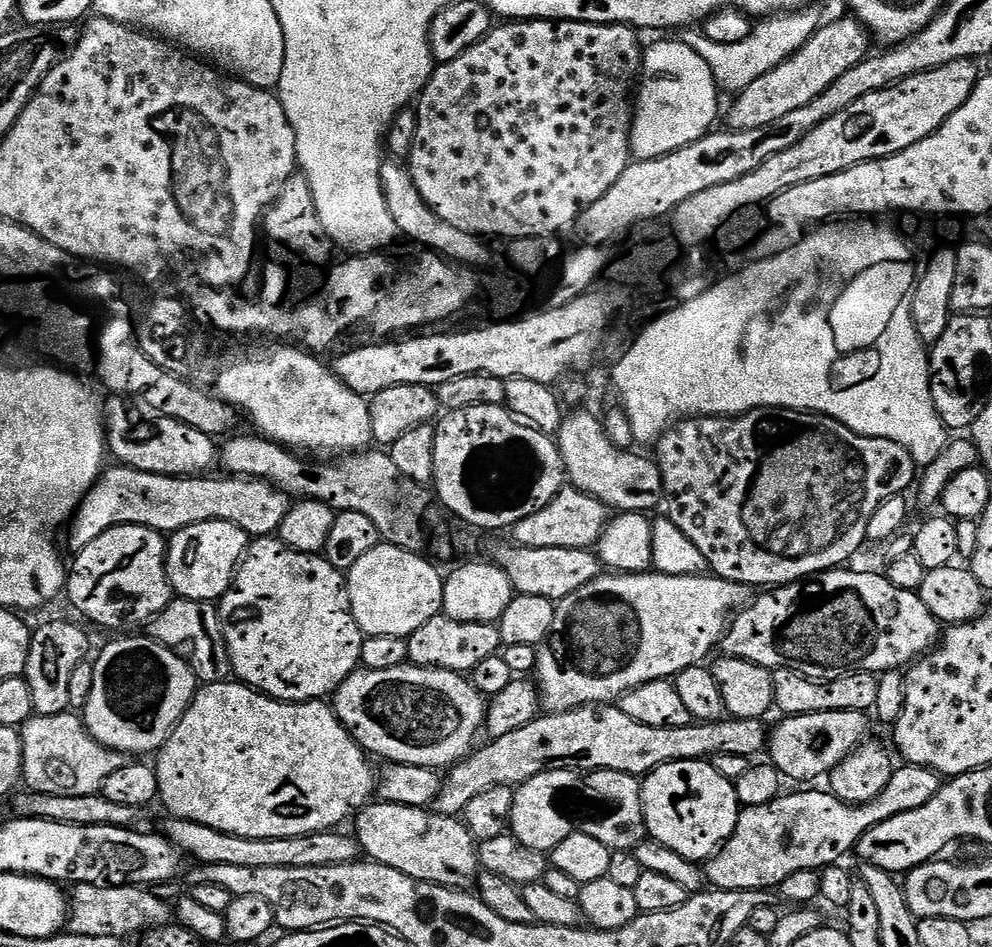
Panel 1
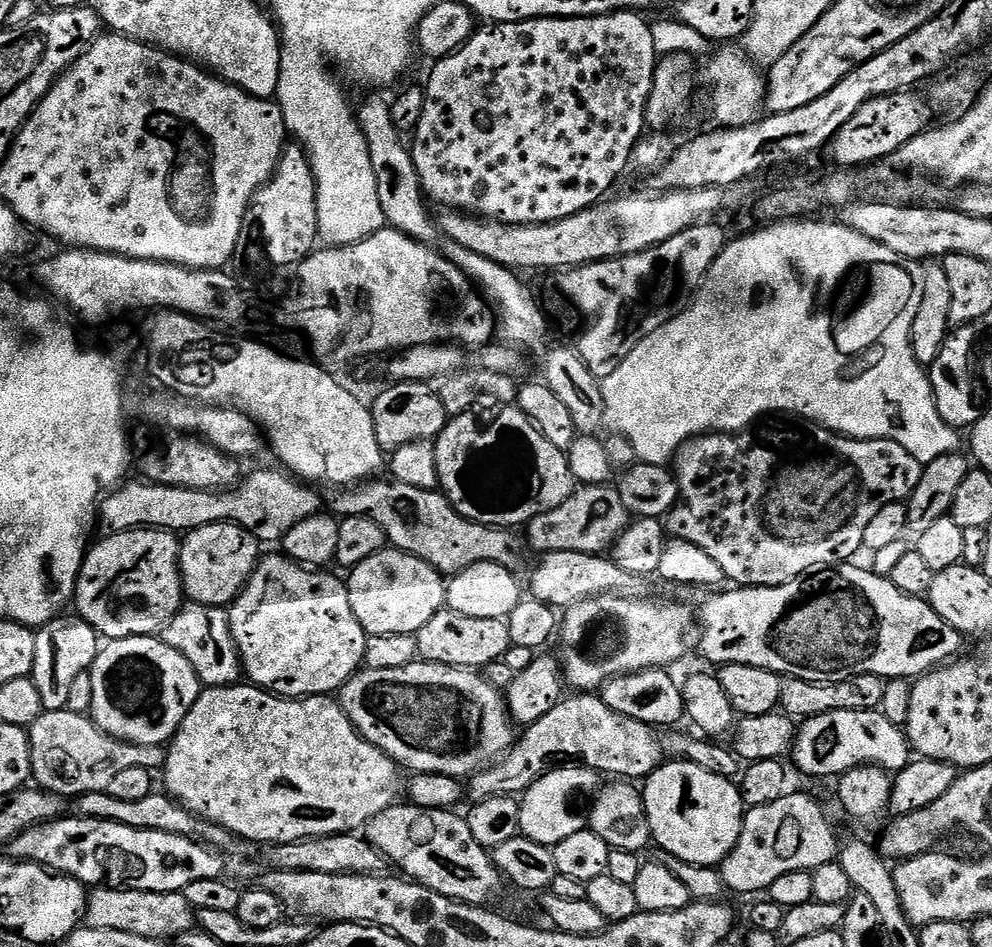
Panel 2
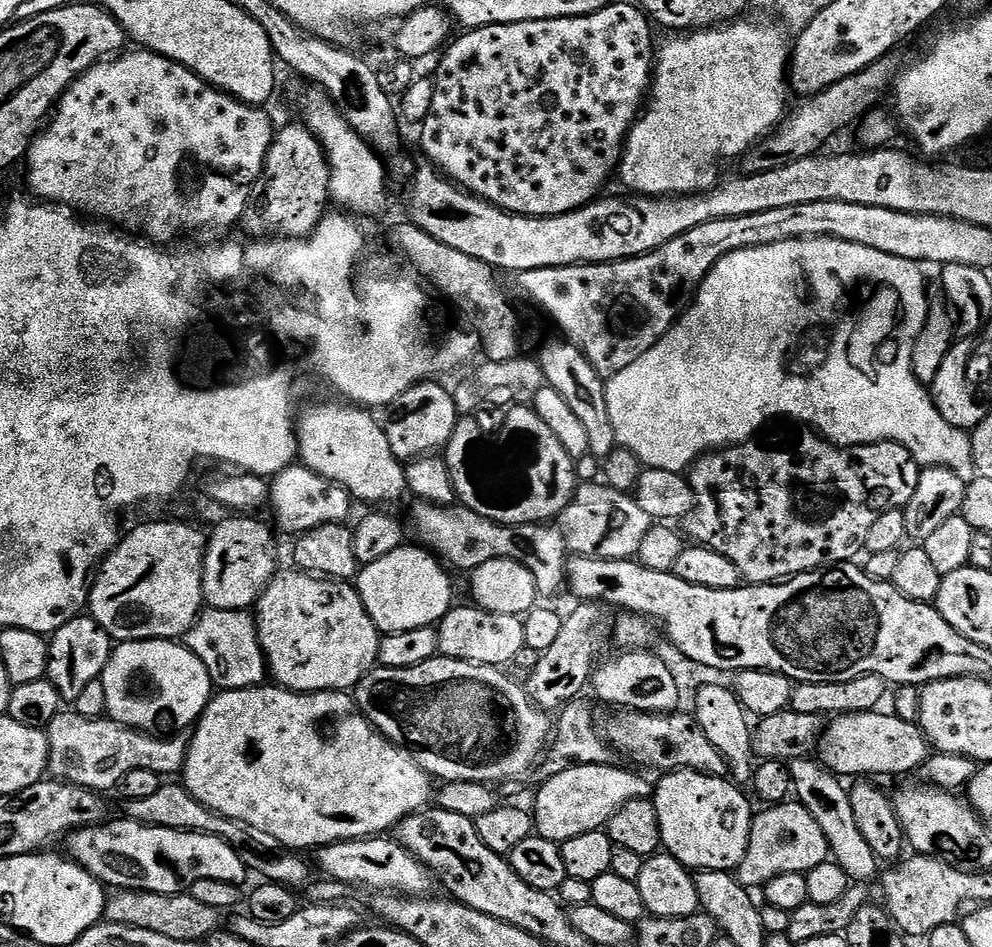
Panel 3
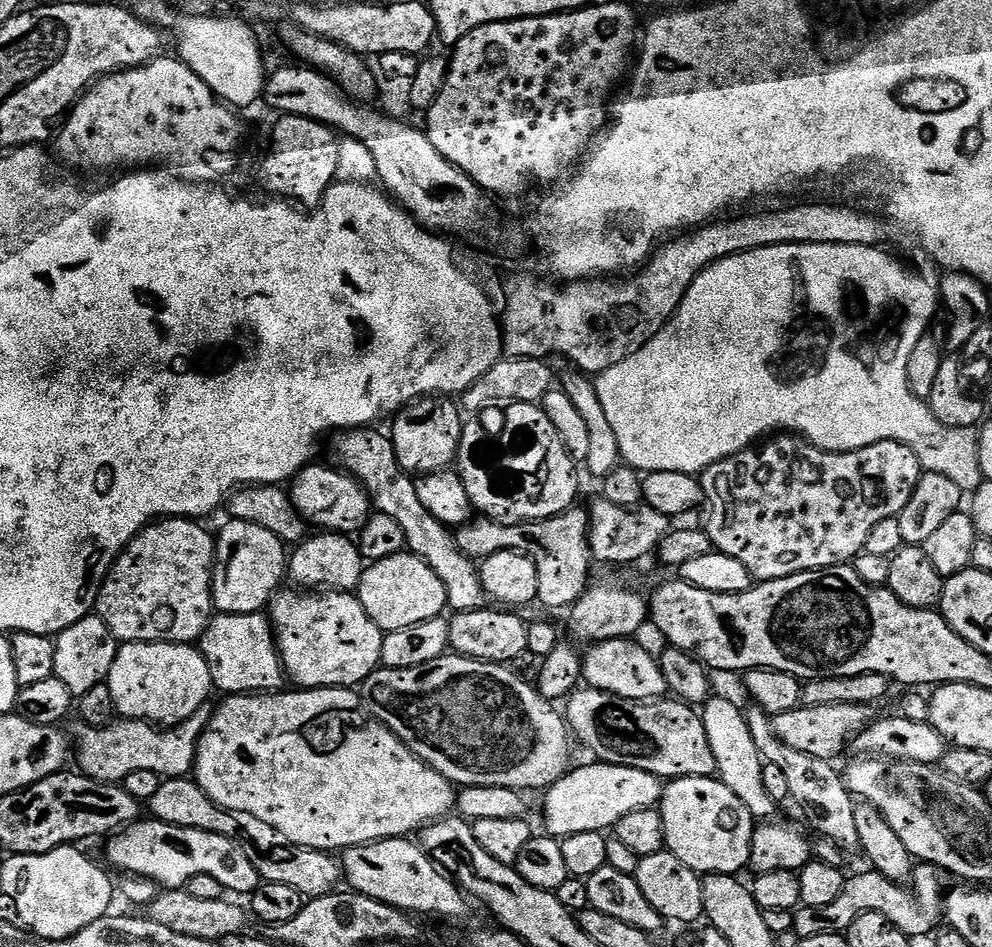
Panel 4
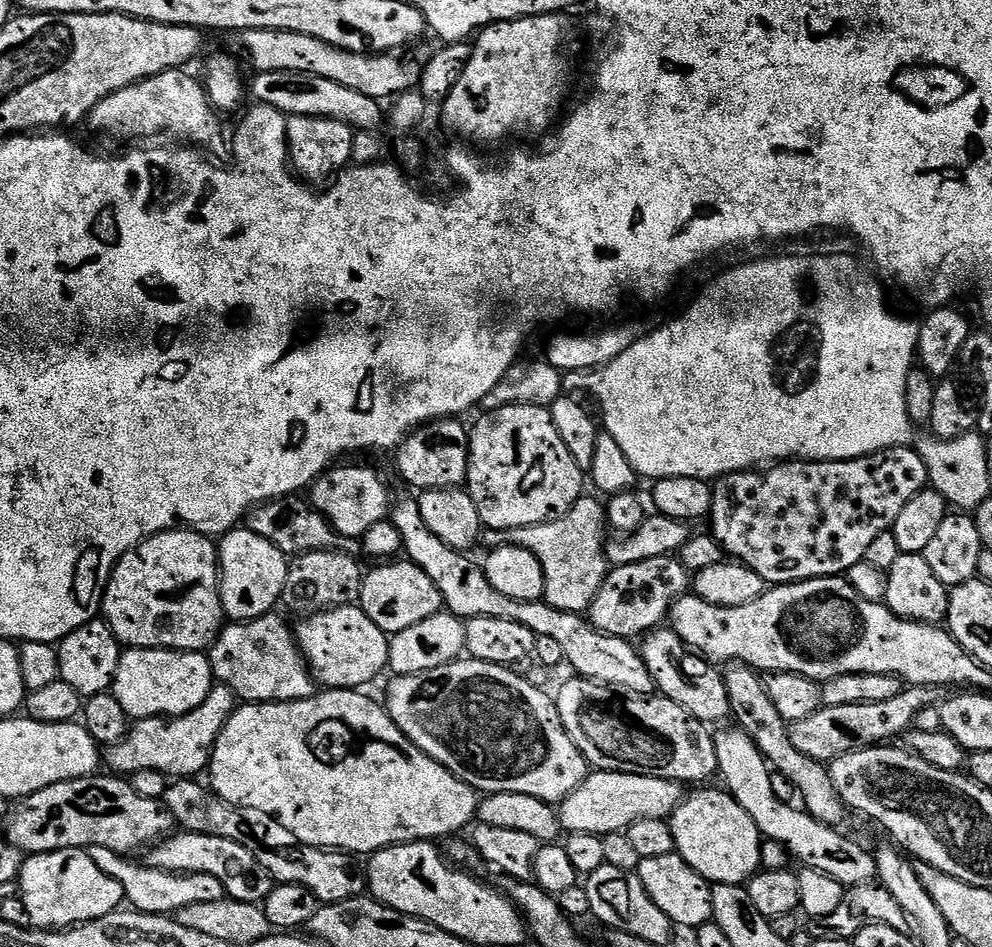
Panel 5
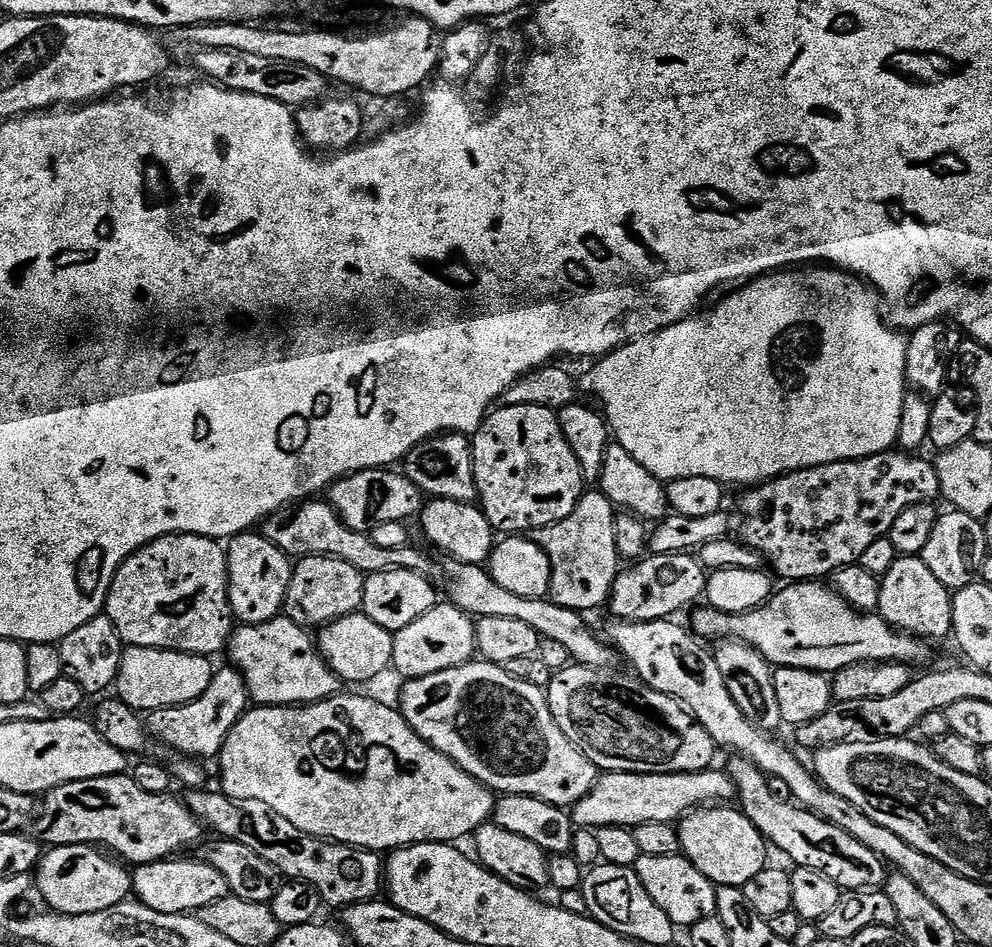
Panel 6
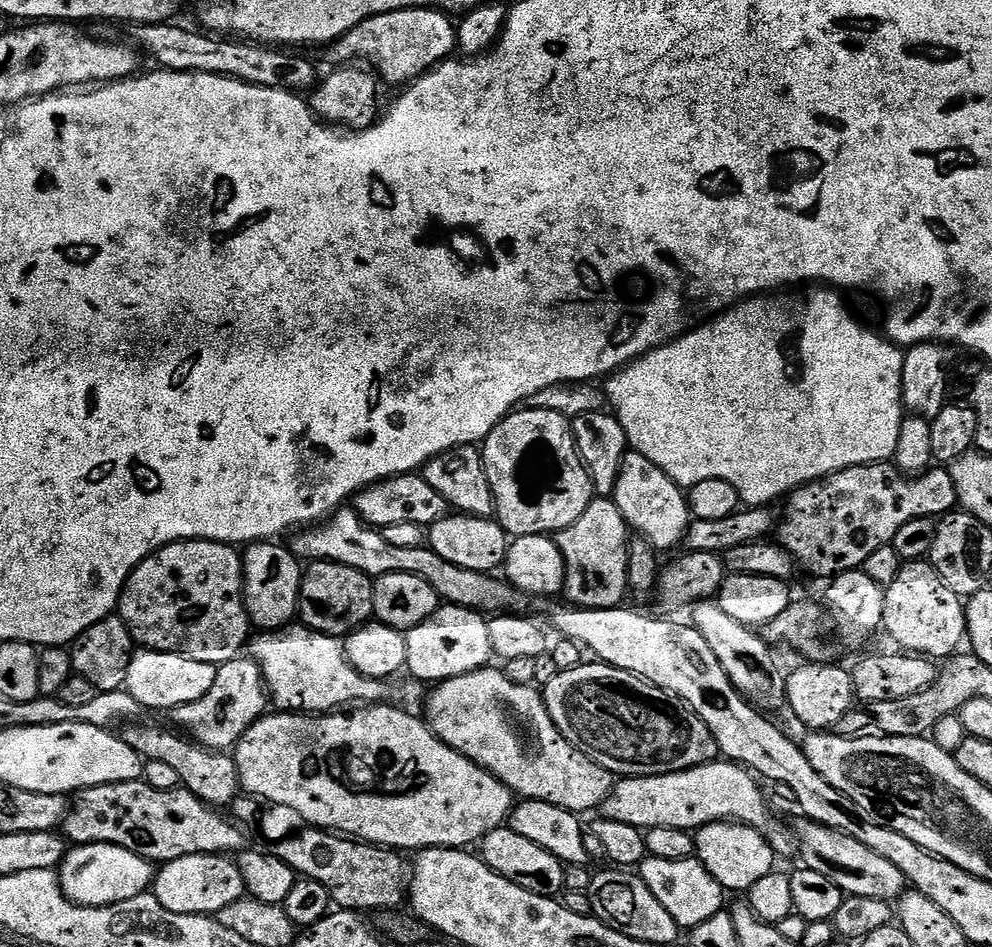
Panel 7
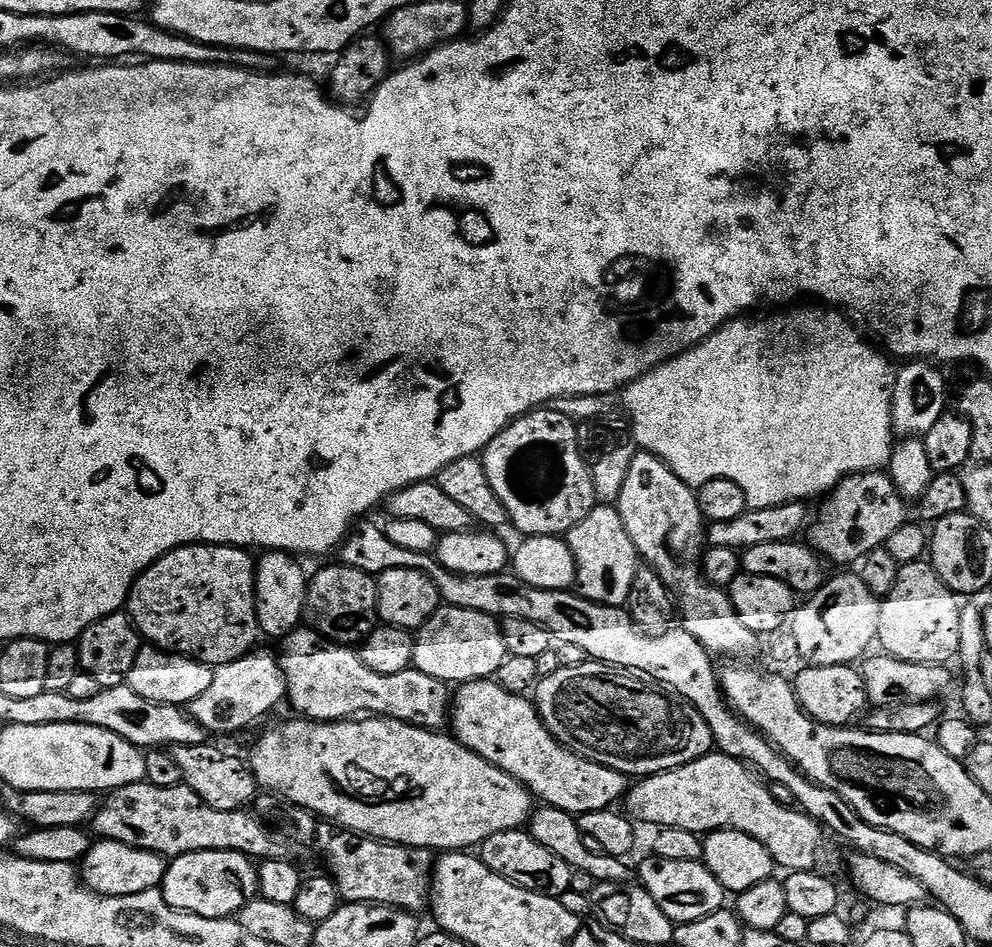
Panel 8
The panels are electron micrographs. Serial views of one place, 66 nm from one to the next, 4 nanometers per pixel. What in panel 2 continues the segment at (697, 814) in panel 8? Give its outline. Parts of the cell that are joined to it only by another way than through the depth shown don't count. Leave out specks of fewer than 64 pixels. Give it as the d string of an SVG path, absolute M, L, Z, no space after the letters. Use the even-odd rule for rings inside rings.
M555 768L538 778L523 793L520 800L520 832L528 840L539 844L554 846L562 842L562 838L570 838L570 834L578 834L578 830L586 827L585 817L580 817L572 809L572 799L583 788L588 788L598 780L598 773L589 768Z

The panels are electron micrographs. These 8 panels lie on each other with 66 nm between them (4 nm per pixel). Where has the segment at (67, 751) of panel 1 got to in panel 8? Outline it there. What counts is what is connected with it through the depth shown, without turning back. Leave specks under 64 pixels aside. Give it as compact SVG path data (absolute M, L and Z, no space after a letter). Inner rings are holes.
M253 650L247 656L229 664L219 665L213 671L210 687L198 694L194 702L186 705L188 715L193 716L204 727L205 733L217 732L228 736L240 732L251 724L256 724L267 712L272 712L288 695L288 683L284 671L280 669L279 659L268 652Z

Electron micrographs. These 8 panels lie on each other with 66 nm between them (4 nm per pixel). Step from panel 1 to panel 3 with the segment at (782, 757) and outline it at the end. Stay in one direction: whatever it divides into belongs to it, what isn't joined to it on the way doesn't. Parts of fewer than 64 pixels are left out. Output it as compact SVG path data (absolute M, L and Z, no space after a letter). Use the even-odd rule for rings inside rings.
M877 710L837 715L820 733L815 750L820 763L841 778L904 776L907 772L919 770L930 755L929 742L919 723L911 724L895 714L885 712Z

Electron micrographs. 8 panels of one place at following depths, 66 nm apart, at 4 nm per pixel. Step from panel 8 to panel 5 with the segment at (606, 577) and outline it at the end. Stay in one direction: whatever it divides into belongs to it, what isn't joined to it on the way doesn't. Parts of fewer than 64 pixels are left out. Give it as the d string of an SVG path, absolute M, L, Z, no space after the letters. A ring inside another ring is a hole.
M581 495L580 500L574 502L574 506L570 506L570 510L559 516L557 520L534 526L522 526L521 528L488 530L482 536L482 544L485 544L485 549L488 550L501 548L503 544L530 550L530 554L534 554L534 558L538 558L544 571L544 595L542 597L544 603L554 606L558 610L581 614L589 611L589 605L594 602L599 588L602 587L610 571L606 555L606 535L604 536L604 532L606 533L606 508L601 501L599 504L595 500L595 498L597 499L595 495L592 495L593 497L588 495Z

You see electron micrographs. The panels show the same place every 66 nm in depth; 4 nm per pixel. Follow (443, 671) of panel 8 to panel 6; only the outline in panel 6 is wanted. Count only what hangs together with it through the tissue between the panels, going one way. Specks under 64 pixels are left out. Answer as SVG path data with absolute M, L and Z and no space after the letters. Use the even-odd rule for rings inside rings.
M451 602L437 603L436 607L422 614L422 618L414 618L410 626L392 637L392 668L400 671L408 680L462 666L476 655L476 625L473 617L467 616L461 608L455 608Z

